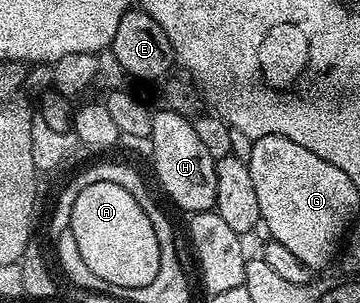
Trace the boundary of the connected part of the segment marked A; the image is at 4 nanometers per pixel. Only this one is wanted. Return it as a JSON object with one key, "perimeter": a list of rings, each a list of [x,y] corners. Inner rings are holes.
{"perimeter":[[[100,183],[100,187],[88,187],[84,195],[80,195],[80,203],[74,203],[76,211],[76,239],[80,239],[80,251],[84,251],[84,259],[88,259],[88,267],[96,271],[96,275],[104,275],[104,279],[112,279],[112,283],[148,283],[156,272],[156,263],[161,259],[160,244],[157,234],[148,226],[148,219],[140,215],[137,202],[128,199],[124,191],[116,191],[116,187],[108,187],[108,183]]]}

